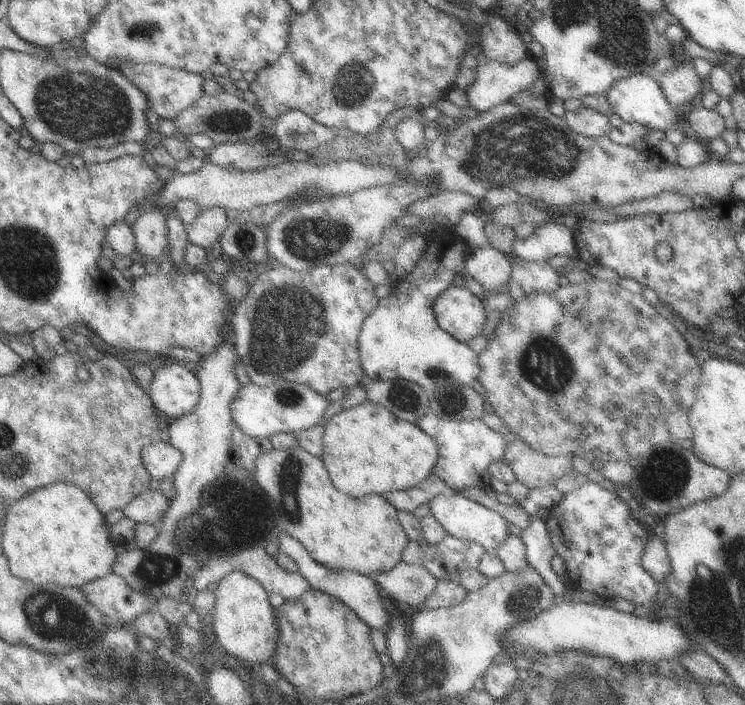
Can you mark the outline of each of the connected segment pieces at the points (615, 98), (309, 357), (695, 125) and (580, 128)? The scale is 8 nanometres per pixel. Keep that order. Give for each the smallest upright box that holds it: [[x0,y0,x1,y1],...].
[[605,73,678,132],[233,262,379,395],[686,104,728,142],[563,107,613,138]]

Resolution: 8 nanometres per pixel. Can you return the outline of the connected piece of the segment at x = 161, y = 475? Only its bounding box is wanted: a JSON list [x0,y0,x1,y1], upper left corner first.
[141,441,183,481]

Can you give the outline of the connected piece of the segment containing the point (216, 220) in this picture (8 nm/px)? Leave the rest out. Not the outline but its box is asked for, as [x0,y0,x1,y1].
[186,207,228,249]

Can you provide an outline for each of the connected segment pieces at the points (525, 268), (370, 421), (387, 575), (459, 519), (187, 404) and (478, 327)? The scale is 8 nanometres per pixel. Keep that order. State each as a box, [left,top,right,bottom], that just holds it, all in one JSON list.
[[504,257,561,302],[321,401,437,498],[372,560,437,609],[430,492,510,552],[149,361,201,420],[435,286,487,344]]

